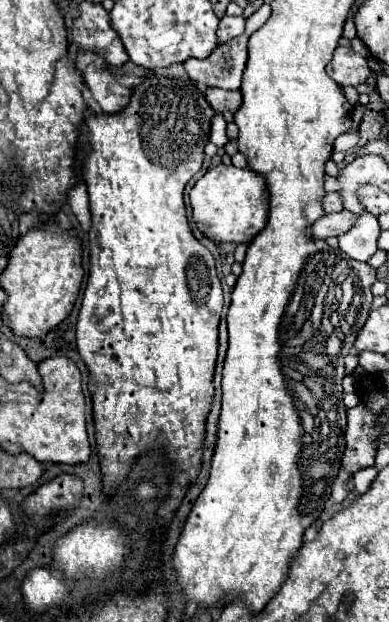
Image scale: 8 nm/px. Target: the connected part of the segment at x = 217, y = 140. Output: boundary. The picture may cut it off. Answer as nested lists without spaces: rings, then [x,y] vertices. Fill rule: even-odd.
[[[221,114],[213,116],[211,122],[211,142],[215,146],[225,146],[227,144],[227,134],[225,134],[225,118]]]

